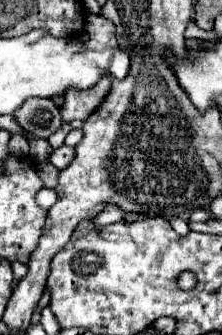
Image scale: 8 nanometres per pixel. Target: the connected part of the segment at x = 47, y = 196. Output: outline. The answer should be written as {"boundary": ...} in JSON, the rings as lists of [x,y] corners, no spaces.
{"boundary":[[[43,188],[43,190],[37,194],[37,204],[43,206],[43,208],[51,208],[55,202],[57,202],[57,194],[55,194],[55,190],[51,190],[51,188]]]}

